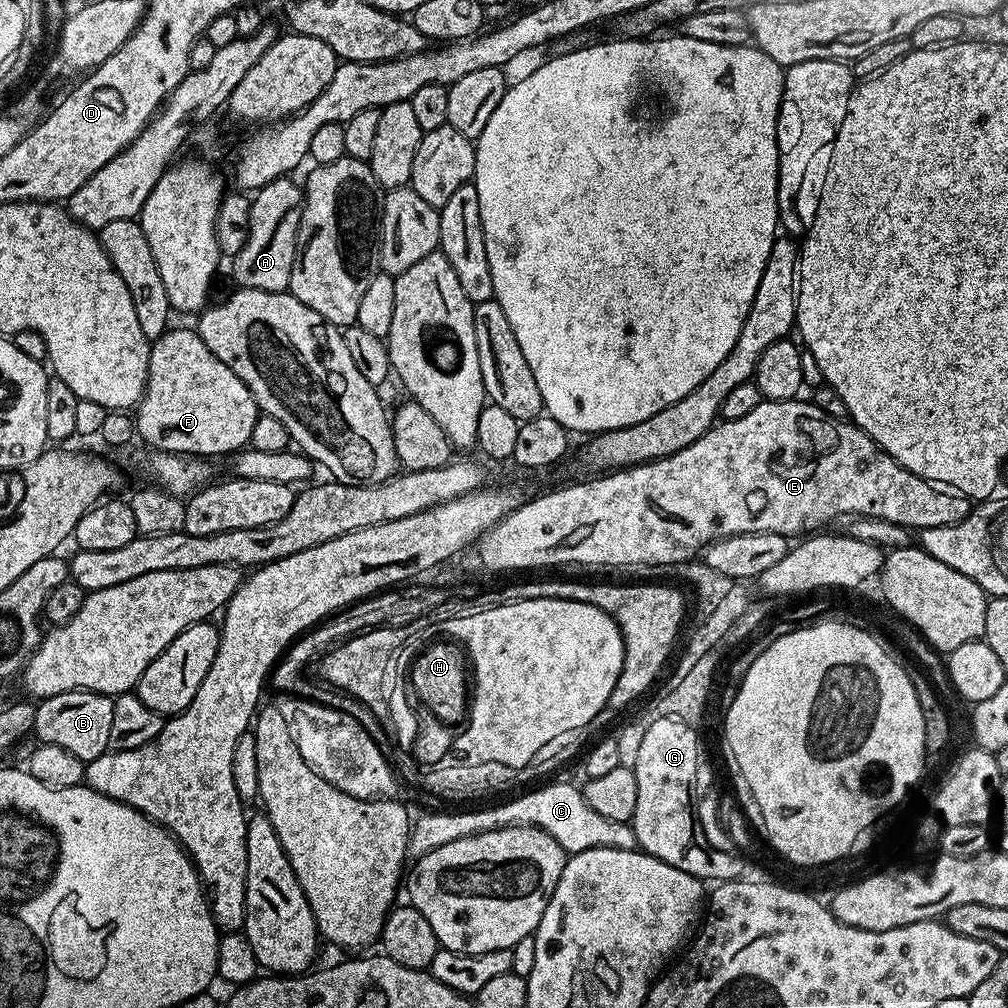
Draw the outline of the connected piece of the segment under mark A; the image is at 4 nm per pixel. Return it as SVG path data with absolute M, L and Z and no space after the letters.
M292 178L271 180L252 196L250 234L246 246L231 261L232 276L240 288L287 292L296 261L296 243L304 209L304 189Z

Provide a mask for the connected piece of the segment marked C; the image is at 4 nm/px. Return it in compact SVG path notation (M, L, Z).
M548 784L545 788L536 788L525 796L516 796L505 804L496 804L493 808L480 808L477 812L428 812L425 816L415 817L408 833L408 851L413 857L425 856L430 850L438 846L446 846L446 842L454 842L458 838L466 838L470 834L478 834L495 828L509 828L512 824L530 824L534 828L542 829L558 846L564 848L565 853L581 852L591 848L621 848L630 850L636 848L636 835L631 823L623 824L614 822L610 818L602 818L596 810L590 810L590 806L584 798L583 791L572 784Z

